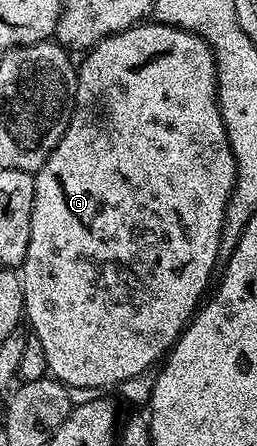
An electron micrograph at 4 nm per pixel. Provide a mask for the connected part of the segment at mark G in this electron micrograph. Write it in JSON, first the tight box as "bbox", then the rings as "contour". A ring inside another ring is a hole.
{"bbox":[20,21,238,389],"contour":[[[143,21],[133,27],[129,27],[127,31],[121,31],[115,35],[109,35],[106,39],[101,39],[95,47],[91,47],[85,52],[84,58],[86,60],[80,63],[80,66],[77,68],[78,81],[74,84],[74,109],[70,113],[68,129],[64,133],[64,137],[60,137],[56,149],[52,149],[48,161],[44,161],[42,168],[34,175],[34,200],[32,201],[30,240],[28,241],[28,253],[24,257],[20,268],[22,306],[24,308],[25,322],[27,324],[30,322],[30,327],[34,330],[31,331],[33,338],[38,339],[40,345],[44,345],[46,370],[53,378],[57,379],[60,383],[65,383],[67,388],[70,389],[75,389],[74,387],[117,388],[124,381],[136,377],[136,373],[151,370],[155,366],[155,363],[173,347],[179,335],[182,334],[182,328],[190,322],[196,308],[203,302],[204,296],[211,286],[210,274],[214,271],[214,265],[218,257],[218,247],[220,248],[222,243],[222,229],[226,226],[226,206],[230,200],[230,194],[234,192],[234,182],[238,176],[238,170],[236,169],[236,161],[230,148],[228,135],[224,129],[222,114],[218,108],[218,73],[214,66],[214,52],[211,44],[207,43],[201,35],[193,35],[191,31],[185,31],[182,27],[170,27],[166,23]]]}

